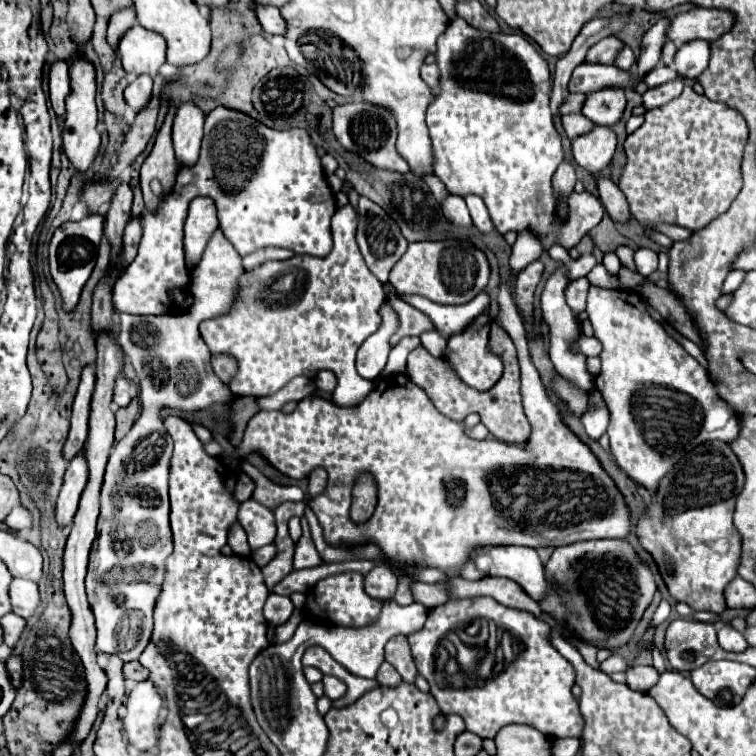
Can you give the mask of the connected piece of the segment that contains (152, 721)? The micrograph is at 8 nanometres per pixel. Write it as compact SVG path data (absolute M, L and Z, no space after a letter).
M149 680L139 682L127 694L127 702L125 702L127 712L123 718L123 728L125 728L127 740L137 750L155 750L157 734L159 734L157 718L159 718L161 706L163 706L163 700Z

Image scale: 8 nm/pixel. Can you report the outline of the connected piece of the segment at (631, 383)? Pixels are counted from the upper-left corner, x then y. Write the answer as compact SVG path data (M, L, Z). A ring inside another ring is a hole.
M591 286L587 296L587 316L593 324L595 338L603 344L603 366L601 374L595 378L595 386L609 410L607 434L611 438L611 452L617 458L617 464L629 474L629 478L645 486L649 492L655 492L655 484L659 484L659 478L663 478L663 474L671 470L673 462L683 452L695 448L699 442L721 440L725 444L731 444L737 438L741 430L737 414L717 394L717 388L713 386L701 364L691 358L685 348L649 316L647 306L639 294L633 294L629 290L603 290Z

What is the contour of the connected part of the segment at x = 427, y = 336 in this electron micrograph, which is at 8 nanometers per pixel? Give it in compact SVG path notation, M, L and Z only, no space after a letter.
M435 330L425 332L421 336L421 346L425 346L429 350L429 354L433 354L433 356L443 356L445 344L447 344L447 340L439 332L435 332Z

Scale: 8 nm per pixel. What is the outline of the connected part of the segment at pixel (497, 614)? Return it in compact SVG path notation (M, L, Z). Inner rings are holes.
M477 596L477 598L463 598L463 600L455 598L455 600L449 600L449 602L441 604L441 606L437 606L437 608L431 608L425 626L423 626L421 630L409 634L409 636L407 636L407 642L409 642L409 646L411 646L413 662L415 662L417 670L419 670L419 674L431 684L431 694L435 696L437 704L439 704L439 702L447 702L447 714L459 714L459 716L465 720L467 730L469 730L469 732L475 732L479 738L495 738L495 734L497 734L503 726L507 726L507 724L527 724L527 726L535 726L541 734L551 736L551 738L579 738L579 734L581 734L581 730L583 730L583 716L579 714L579 700L571 694L571 686L575 684L575 670L573 670L571 662L567 662L567 660L549 644L549 632L551 632L551 628L549 628L545 622L541 622L539 618L535 618L533 614L523 612L523 610L507 608L507 606L495 602L495 600L489 598L489 596ZM475 620L481 622L481 626L483 626L483 638L487 638L487 662L491 662L491 674L487 674L487 678L483 678L483 680L481 680L481 676L477 676L477 678L479 678L477 682L481 682L483 686L455 686L455 684L463 684L463 674L459 672L459 676L453 678L453 676L449 676L449 674L445 672L445 660L443 660L441 650L439 650L439 648L441 648L441 638L443 638L443 634L447 634L447 630L455 630L455 628L461 628L461 626L469 626L469 624L475 622Z

